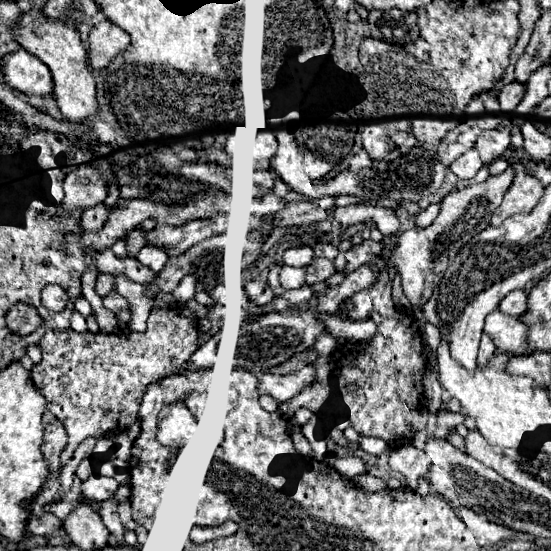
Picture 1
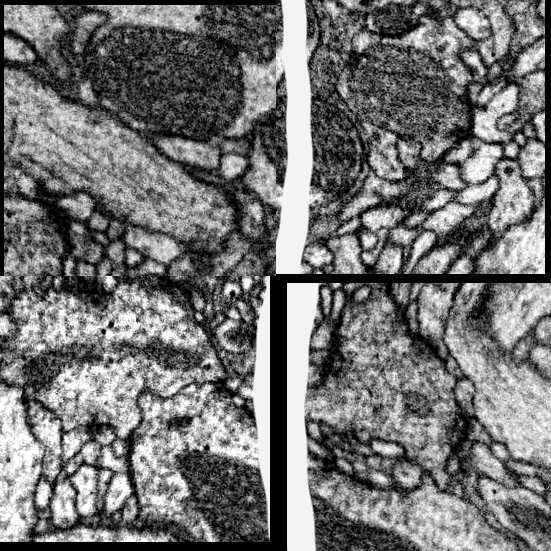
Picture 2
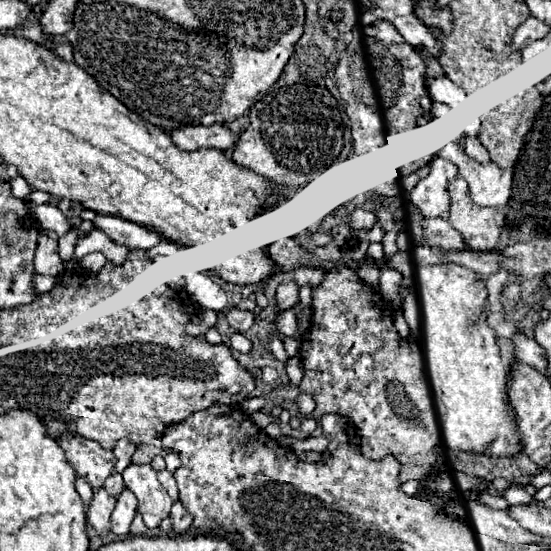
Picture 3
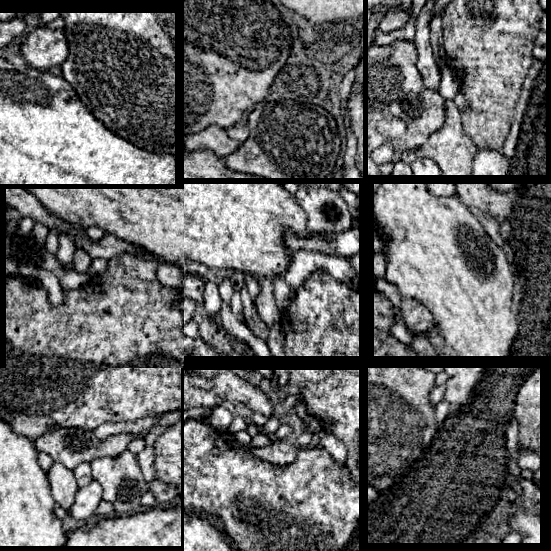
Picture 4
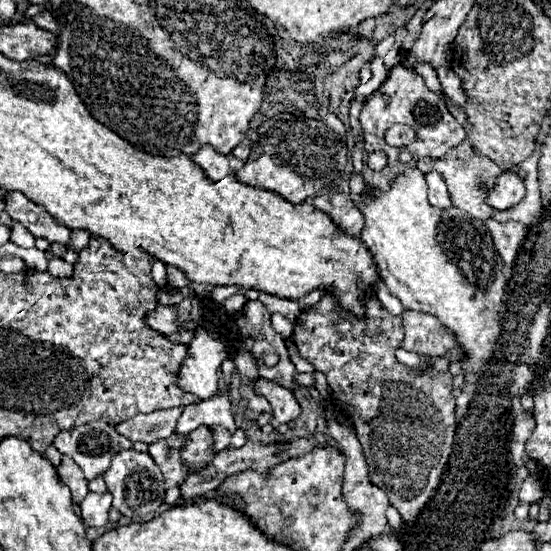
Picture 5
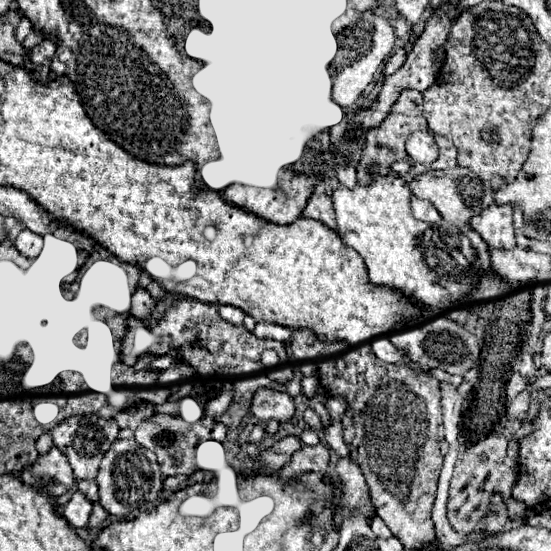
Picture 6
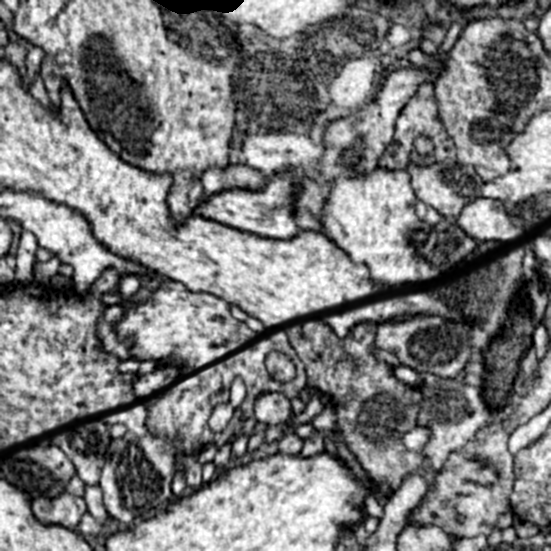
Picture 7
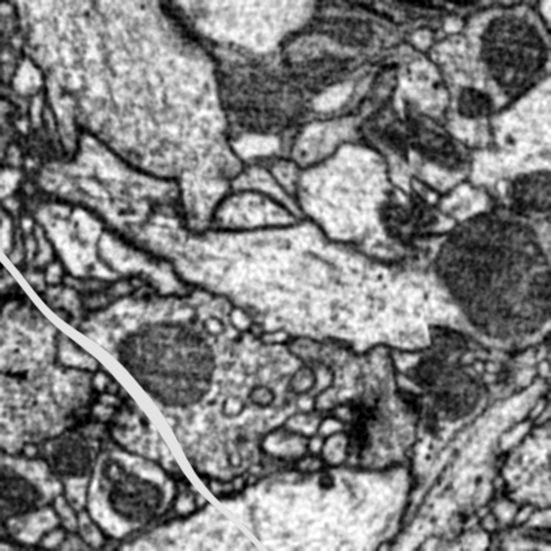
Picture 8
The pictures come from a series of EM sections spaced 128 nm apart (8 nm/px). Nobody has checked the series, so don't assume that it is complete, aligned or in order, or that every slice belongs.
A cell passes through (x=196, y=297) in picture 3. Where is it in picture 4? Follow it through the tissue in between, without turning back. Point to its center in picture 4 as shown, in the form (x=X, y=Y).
(x=213, y=300)

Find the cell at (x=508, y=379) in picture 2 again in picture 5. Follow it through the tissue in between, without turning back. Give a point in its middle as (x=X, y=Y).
(x=439, y=261)

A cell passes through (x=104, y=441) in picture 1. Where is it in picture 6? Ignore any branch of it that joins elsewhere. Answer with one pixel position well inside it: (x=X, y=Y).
(x=128, y=477)

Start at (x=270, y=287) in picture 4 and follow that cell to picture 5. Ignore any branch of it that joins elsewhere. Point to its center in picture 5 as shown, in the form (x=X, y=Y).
(x=284, y=326)

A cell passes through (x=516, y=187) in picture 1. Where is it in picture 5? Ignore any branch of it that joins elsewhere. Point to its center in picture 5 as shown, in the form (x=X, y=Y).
(x=470, y=176)

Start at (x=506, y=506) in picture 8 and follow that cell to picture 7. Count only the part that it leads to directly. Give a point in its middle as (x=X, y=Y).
(x=524, y=530)

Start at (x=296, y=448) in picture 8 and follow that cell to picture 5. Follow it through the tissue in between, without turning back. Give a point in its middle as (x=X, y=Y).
(x=287, y=408)

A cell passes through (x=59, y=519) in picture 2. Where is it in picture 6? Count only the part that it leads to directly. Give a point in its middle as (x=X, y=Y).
(x=52, y=474)

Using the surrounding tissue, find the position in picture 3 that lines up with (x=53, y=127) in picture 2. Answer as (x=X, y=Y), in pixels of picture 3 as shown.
(x=54, y=108)

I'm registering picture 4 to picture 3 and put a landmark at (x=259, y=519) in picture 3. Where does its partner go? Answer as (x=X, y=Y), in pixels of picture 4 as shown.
(x=228, y=512)

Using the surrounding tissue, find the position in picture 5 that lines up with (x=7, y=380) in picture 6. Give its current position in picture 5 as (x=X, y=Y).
(x=11, y=364)

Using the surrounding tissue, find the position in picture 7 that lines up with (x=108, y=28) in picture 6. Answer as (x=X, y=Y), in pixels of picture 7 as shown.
(x=105, y=19)

